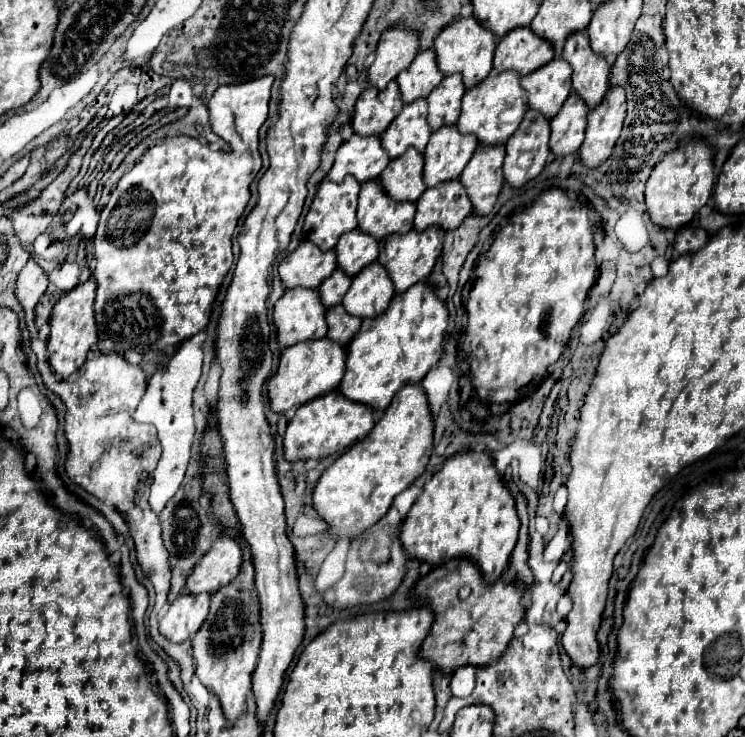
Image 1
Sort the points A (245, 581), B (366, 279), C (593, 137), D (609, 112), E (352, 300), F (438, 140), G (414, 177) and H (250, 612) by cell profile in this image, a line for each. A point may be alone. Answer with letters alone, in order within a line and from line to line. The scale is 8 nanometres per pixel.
A H
B E
C D
F
G

